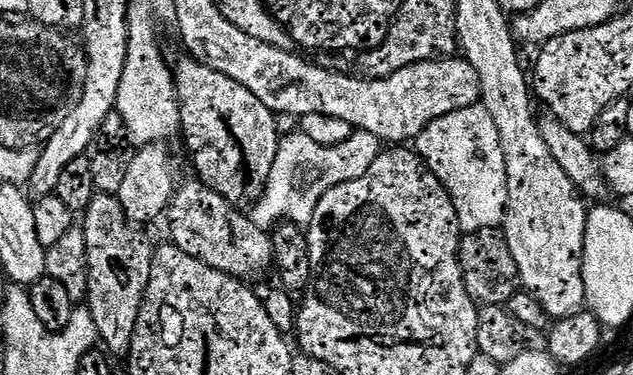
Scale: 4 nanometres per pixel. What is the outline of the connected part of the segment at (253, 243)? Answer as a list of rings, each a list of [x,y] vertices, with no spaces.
[[[193,182],[184,187],[182,185],[175,192],[168,208],[171,242],[209,268],[243,281],[272,269],[275,258],[271,234],[258,226],[249,214],[244,215],[240,212],[243,210],[221,197],[205,183]]]

